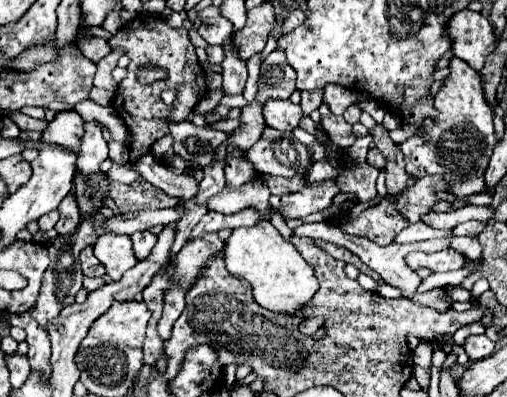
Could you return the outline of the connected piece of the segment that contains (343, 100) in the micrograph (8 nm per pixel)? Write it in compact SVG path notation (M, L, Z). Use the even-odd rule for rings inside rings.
M328 84L324 88L324 102L332 110L332 114L344 114L344 110L350 104L358 102L358 96L356 96L356 92L350 92L348 88L342 88L338 84Z

